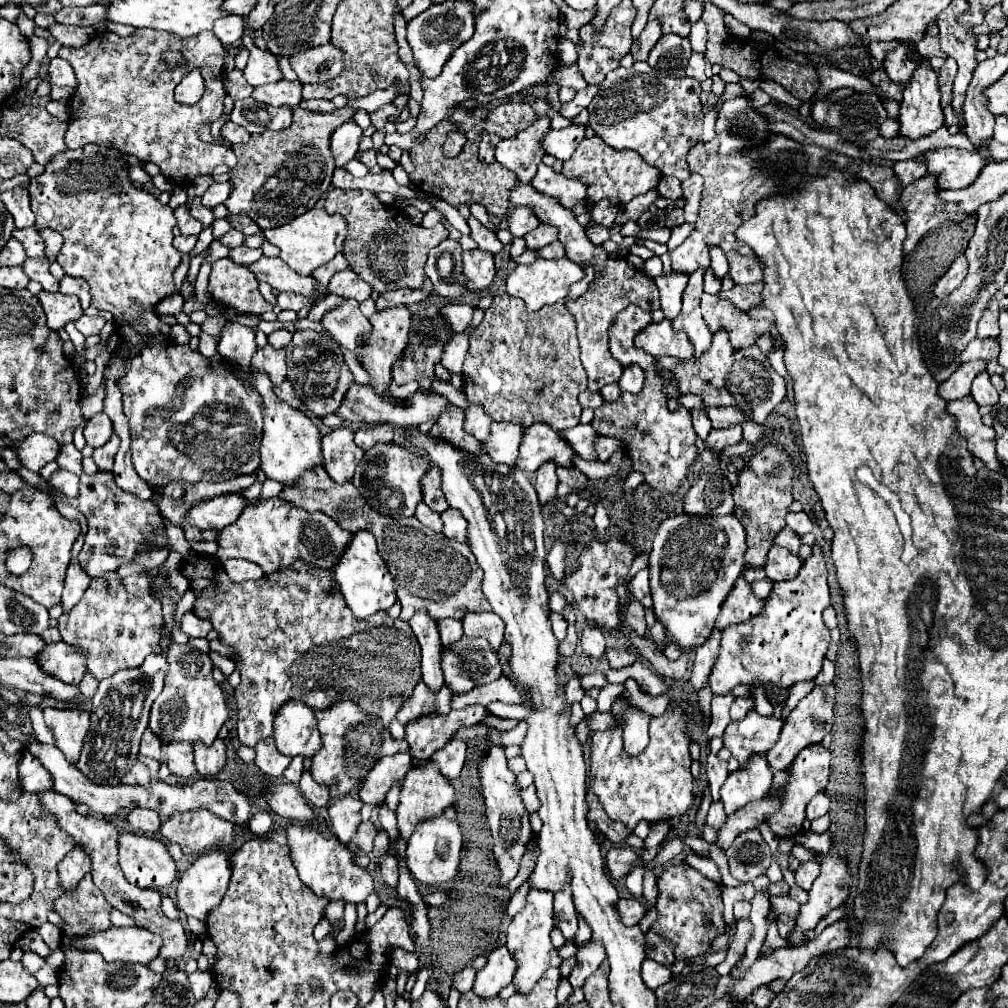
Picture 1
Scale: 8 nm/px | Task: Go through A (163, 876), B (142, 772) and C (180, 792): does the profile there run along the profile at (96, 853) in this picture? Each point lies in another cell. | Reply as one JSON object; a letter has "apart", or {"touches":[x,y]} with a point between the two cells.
{"A":{"touches":[125,874]},"B":"apart","C":{"touches":[65,795]}}

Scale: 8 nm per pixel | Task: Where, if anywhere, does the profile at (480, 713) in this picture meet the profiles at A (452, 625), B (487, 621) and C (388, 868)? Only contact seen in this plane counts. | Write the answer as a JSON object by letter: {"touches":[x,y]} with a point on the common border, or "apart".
{"A":"apart","B":"apart","C":"apart"}

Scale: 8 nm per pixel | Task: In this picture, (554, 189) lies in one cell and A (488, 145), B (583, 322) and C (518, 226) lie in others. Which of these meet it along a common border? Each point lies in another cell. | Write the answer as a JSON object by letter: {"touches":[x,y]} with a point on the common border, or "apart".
{"A":"apart","B":{"touches":[549,197]},"C":"apart"}

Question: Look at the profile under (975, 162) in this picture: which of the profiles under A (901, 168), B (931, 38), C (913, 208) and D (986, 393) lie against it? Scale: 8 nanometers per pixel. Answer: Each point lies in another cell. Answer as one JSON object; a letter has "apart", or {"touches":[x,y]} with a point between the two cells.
{"A":{"touches":[925,162]},"B":"apart","C":{"touches":[937,179]},"D":"apart"}

